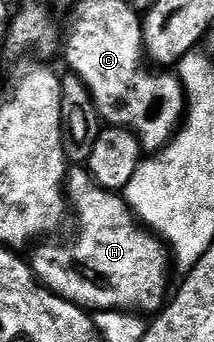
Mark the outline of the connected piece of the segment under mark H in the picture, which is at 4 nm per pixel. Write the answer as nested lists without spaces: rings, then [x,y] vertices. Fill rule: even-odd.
[[[74,168],[67,173],[66,197],[73,217],[74,214],[78,217],[78,235],[67,246],[42,244],[33,251],[32,269],[39,282],[53,294],[60,295],[87,312],[120,310],[139,316],[157,315],[167,305],[166,289],[170,286],[170,270],[172,271],[172,255],[166,243],[139,222],[121,193],[100,188],[89,169]]]

